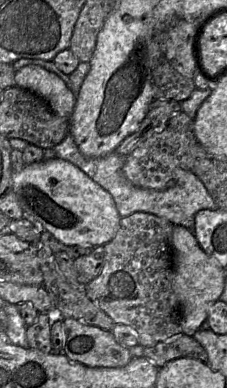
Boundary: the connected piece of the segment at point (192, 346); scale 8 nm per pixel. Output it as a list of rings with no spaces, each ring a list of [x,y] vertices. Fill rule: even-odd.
[[[179,334],[154,346],[144,347],[142,357],[161,368],[167,362],[179,357],[192,357],[207,362],[208,356],[204,347],[195,338],[187,334]]]

